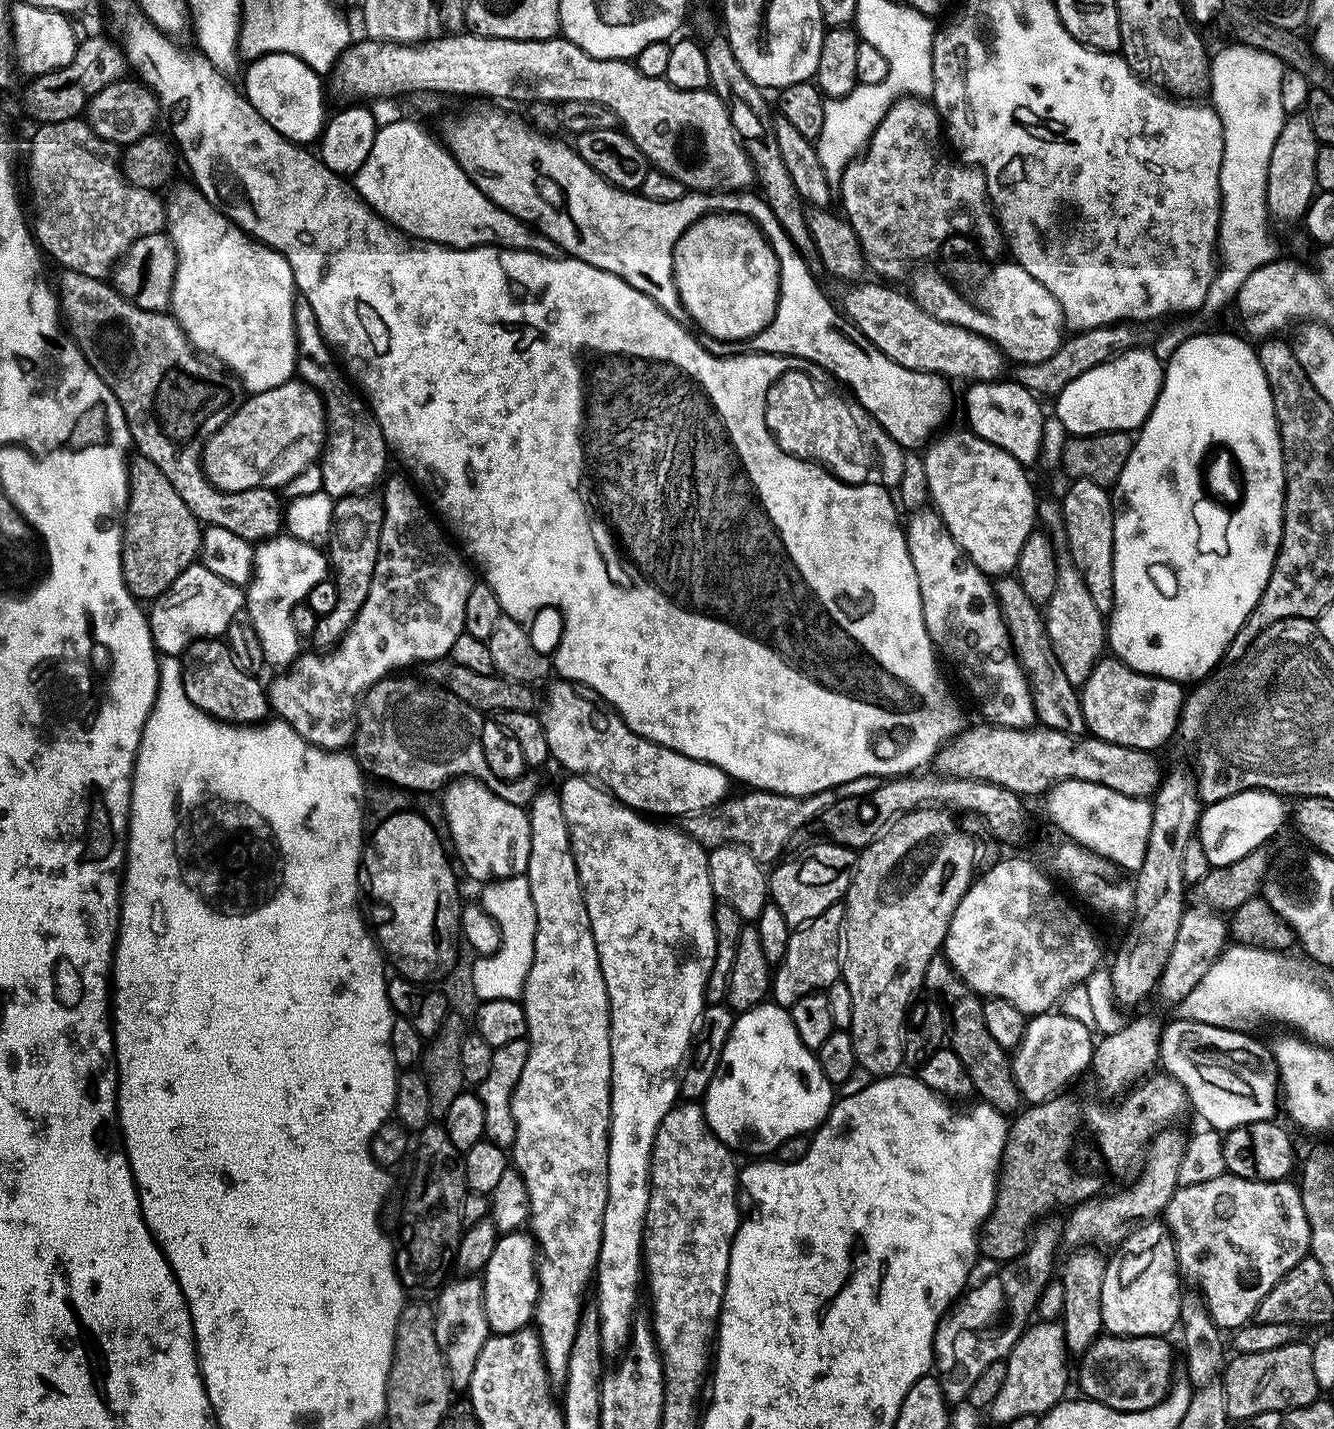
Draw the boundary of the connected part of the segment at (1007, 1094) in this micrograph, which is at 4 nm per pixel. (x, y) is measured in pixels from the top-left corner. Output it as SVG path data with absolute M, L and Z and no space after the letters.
M963 995L953 1002L952 1008L950 1004L947 1009L946 1016L950 1021L950 1031L946 1036L947 1043L952 1052L958 1054L966 1074L972 1077L975 1095L977 1097L980 1095L979 1099L983 1103L1005 1114L1019 1113L1022 1108L1022 1097L1020 1087L1012 1077L1009 1053L1002 1046L998 1046L998 1042L994 1042L994 1037L986 1026L983 1003L975 995Z

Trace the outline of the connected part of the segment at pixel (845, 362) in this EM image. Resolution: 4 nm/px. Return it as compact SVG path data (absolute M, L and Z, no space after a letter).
M788 250L780 256L780 267L782 291L776 316L765 331L752 337L751 351L769 356L797 356L809 365L817 364L833 372L842 383L852 387L855 403L861 404L901 448L916 450L921 447L919 444L927 445L933 439L932 432L943 426L952 408L949 381L931 372L915 372L898 366L898 362L886 358L873 344L861 343L851 331L848 333L841 313L832 309L827 294L816 285L817 279L795 251Z

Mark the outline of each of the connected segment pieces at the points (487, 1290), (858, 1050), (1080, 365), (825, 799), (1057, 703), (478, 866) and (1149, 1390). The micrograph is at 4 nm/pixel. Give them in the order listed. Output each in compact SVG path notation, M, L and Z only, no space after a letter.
M517 1230L501 1235L494 1246L494 1254L490 1254L490 1262L486 1262L482 1273L484 1286L484 1314L488 1323L489 1333L501 1336L511 1332L523 1332L533 1323L536 1308L536 1297L539 1295L538 1268L532 1264L532 1252L534 1256L534 1244L523 1231Z
M923 806L913 809L912 812L905 812L897 816L887 829L876 837L873 844L869 844L856 857L856 868L852 872L852 884L848 888L846 903L844 904L844 922L842 932L842 983L850 990L852 999L852 1026L851 1034L854 1042L854 1054L856 1063L861 1068L870 1070L873 1077L883 1078L901 1071L904 1064L904 1033L906 1021L913 1003L915 994L924 984L924 975L930 961L937 959L941 951L944 939L950 926L950 918L958 906L958 902L966 894L966 890L972 884L976 868L976 844L960 829L960 824L951 816L951 811L941 810L936 806Z
M1109 326L1076 332L1069 340L1067 337L1063 341L1062 347L1050 358L1033 364L1016 364L1014 368L1016 370L1015 383L1021 384L1023 388L1029 388L1033 394L1039 394L1041 397L1055 397L1074 378L1078 378L1078 374L1086 374L1086 370L1094 370L1094 366L1119 356L1121 352L1127 352L1129 348L1137 347L1138 340L1128 328L1131 327Z
M748 790L745 793L745 796L733 795L727 801L729 804L726 815L730 818L730 844L746 848L748 853L764 866L771 865L777 859L775 856L791 840L792 835L803 824L811 825L822 810L832 805L834 799L831 791L803 798L779 796L777 792L763 790Z
M1012 574L999 577L1002 586L994 586L997 599L1001 606L1008 602L1010 610L1002 610L1004 622L1010 622L1009 628L1018 628L1011 636L1018 658L1024 670L1030 677L1034 687L1034 703L1036 705L1036 719L1045 728L1053 728L1059 732L1067 732L1070 736L1083 737L1089 731L1088 723L1084 720L1084 711L1080 705L1080 692L1077 685L1066 679L1062 666L1058 666L1058 658L1052 653L1052 643L1048 637L1045 617L1020 585L1019 579Z
M461 776L452 778L443 785L444 791L444 820L448 823L448 832L452 835L452 844L456 847L456 852L460 855L460 864L479 882L491 882L493 880L503 880L506 876L523 876L528 870L528 859L530 858L530 826L528 825L528 813L519 804L511 804L502 798L498 798L498 794L494 794L494 790L490 790L484 785L483 780L477 780L470 776Z
M1101 1335L1083 1353L1080 1388L1084 1392L1081 1393L1087 1399L1097 1400L1119 1412L1141 1412L1153 1408L1167 1396L1173 1379L1172 1348L1166 1341L1159 1336Z

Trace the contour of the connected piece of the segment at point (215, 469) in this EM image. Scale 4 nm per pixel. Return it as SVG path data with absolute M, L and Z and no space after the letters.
M289 382L265 392L249 395L248 401L245 404L243 401L228 421L219 425L203 441L202 471L205 479L213 487L219 488L222 492L241 492L261 485L276 490L290 478L294 478L296 472L301 472L305 466L319 457L322 451L322 420L317 409L315 412L304 401L299 387L301 388L299 383Z

